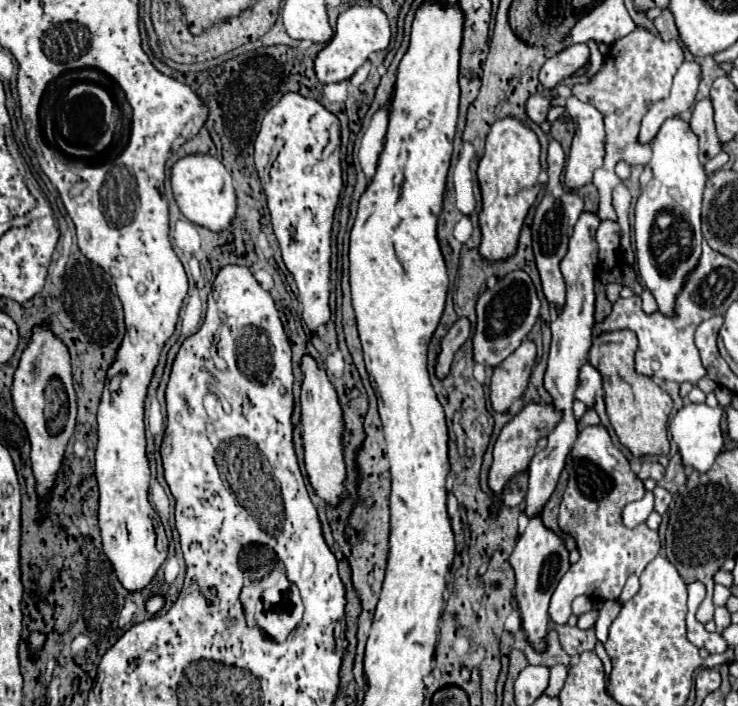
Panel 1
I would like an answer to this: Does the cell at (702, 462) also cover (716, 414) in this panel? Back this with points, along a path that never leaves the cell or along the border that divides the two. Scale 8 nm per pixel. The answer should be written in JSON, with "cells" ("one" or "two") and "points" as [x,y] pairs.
{"cells":"one","points":[[703,451]]}

